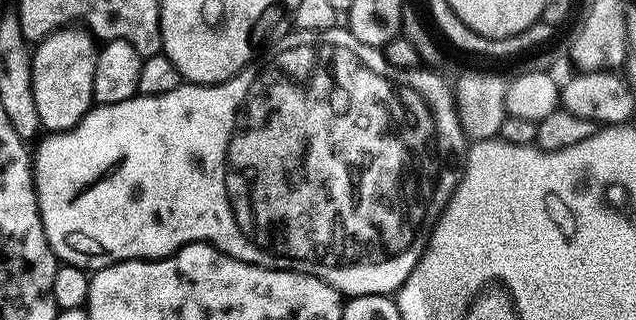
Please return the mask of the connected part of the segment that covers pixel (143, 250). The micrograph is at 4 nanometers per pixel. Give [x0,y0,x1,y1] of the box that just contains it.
[32,26,468,297]

